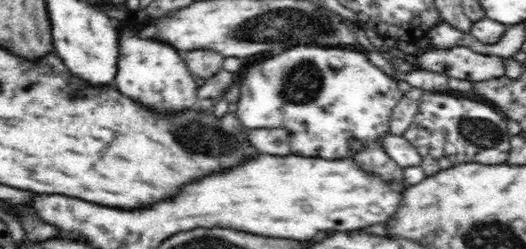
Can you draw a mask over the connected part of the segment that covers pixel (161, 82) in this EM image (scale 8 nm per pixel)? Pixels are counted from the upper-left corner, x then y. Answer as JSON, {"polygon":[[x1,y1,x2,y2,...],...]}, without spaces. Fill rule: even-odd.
{"polygon":[[128,27,120,33,118,65,113,87,118,87,122,95,142,103,144,107,160,111,162,115,190,109,198,100,198,86,192,78,193,75,176,49,152,39,140,39,134,27]]}

